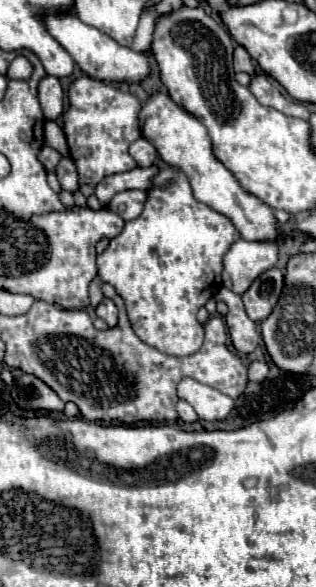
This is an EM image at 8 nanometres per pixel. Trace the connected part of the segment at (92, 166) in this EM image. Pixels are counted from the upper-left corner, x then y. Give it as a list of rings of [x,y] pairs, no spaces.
[[[84,75],[72,81],[68,89],[68,103],[68,111],[62,115],[62,131],[68,141],[70,157],[78,169],[80,185],[98,185],[108,175],[136,167],[136,161],[128,153],[130,143],[142,135],[138,119],[142,103],[136,95],[118,91],[118,87]]]

